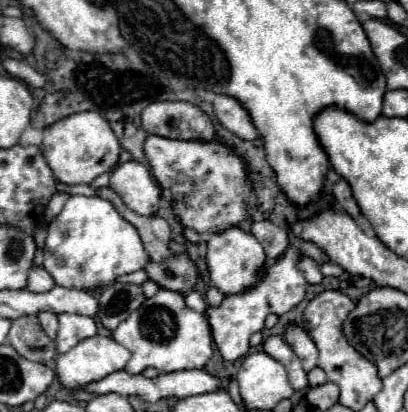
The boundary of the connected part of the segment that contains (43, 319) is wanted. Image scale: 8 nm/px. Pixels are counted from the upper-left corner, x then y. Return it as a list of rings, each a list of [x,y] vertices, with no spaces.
[[[40,311],[38,319],[40,319],[42,329],[54,339],[56,331],[58,331],[58,317],[56,317],[56,313],[52,313],[52,311]]]

